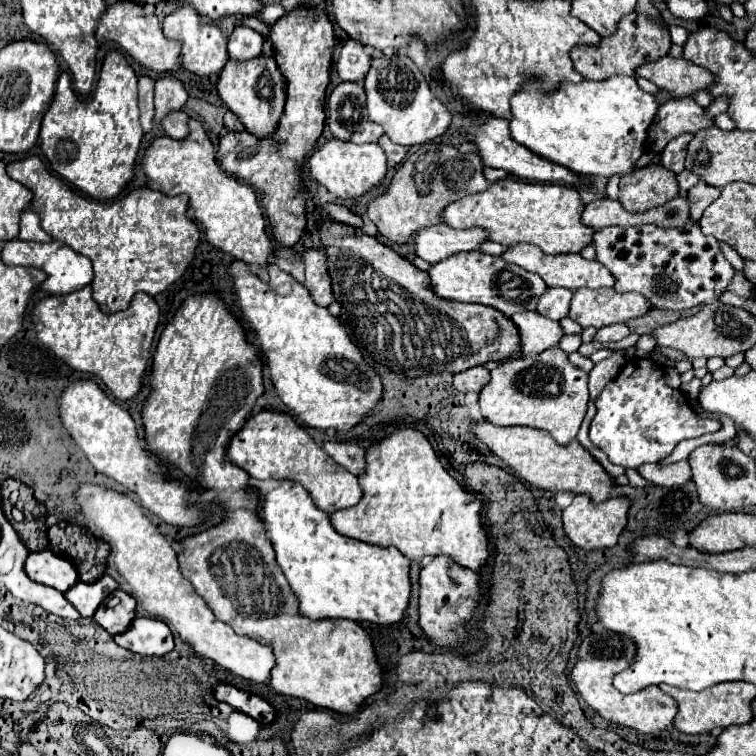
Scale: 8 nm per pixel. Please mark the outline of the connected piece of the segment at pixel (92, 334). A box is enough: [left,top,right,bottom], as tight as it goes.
[32,287,160,401]

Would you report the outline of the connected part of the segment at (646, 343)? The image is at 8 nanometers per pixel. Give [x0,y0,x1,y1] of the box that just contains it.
[635,334,656,357]

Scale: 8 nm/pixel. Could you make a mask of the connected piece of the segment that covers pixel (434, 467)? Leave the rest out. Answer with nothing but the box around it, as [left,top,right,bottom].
[330,427,490,573]

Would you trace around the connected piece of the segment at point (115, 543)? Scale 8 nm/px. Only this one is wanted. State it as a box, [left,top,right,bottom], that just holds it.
[76,485,276,681]

